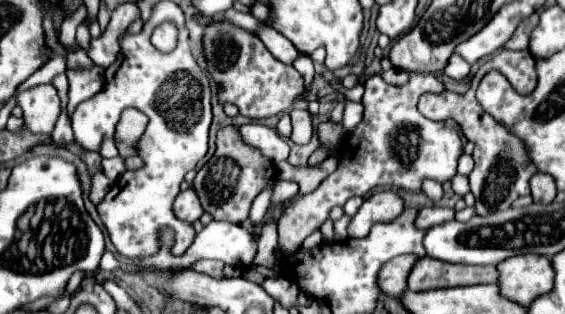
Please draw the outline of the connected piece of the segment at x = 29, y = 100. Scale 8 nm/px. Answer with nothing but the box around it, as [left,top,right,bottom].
[17,84,59,134]

